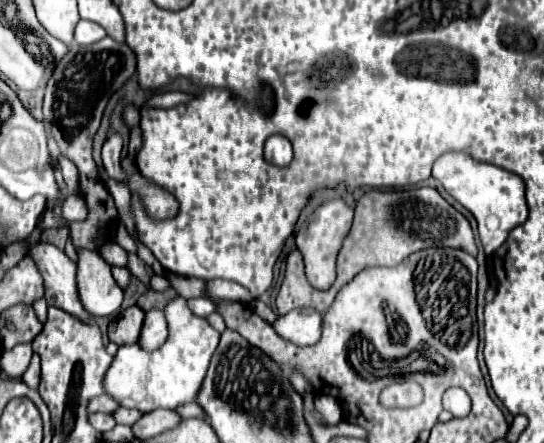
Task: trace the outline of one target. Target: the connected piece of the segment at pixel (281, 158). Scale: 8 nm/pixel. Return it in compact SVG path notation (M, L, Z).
M272 135L266 139L266 161L278 167L286 167L292 161L292 145L284 135Z

